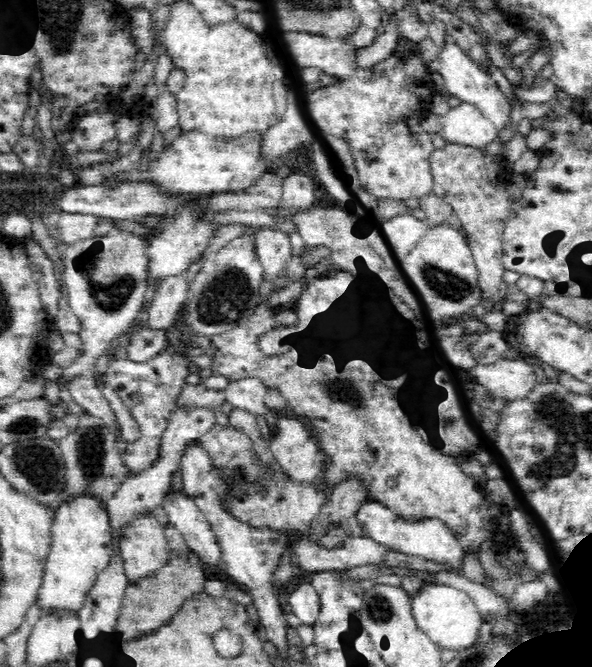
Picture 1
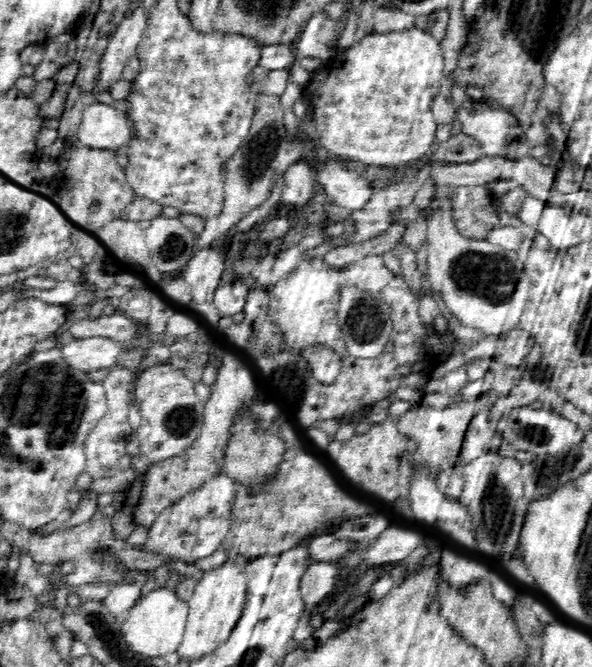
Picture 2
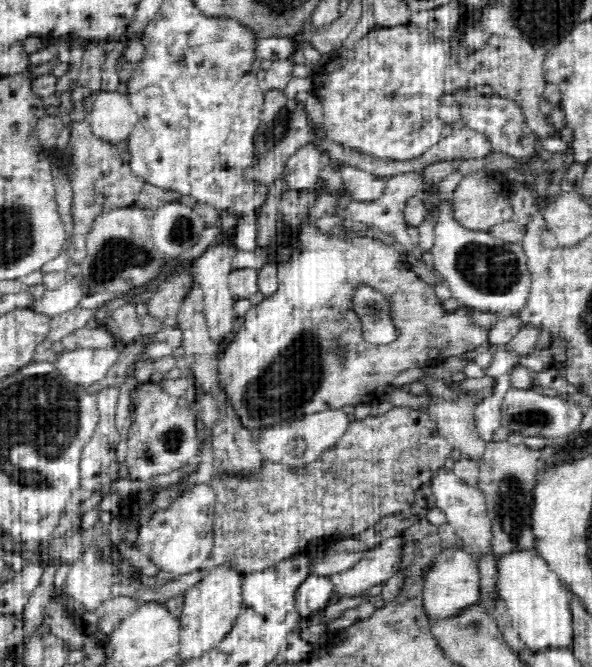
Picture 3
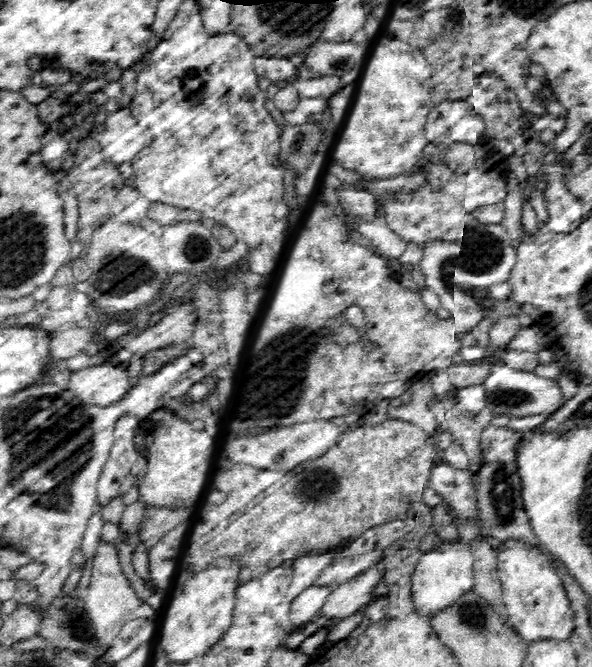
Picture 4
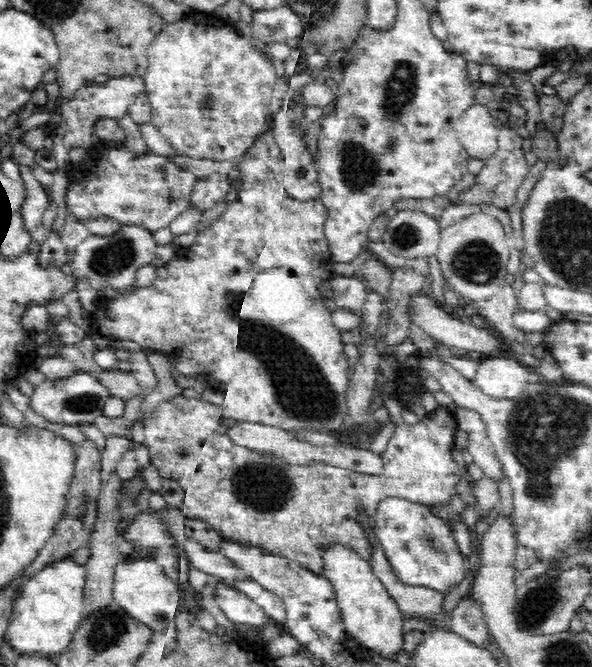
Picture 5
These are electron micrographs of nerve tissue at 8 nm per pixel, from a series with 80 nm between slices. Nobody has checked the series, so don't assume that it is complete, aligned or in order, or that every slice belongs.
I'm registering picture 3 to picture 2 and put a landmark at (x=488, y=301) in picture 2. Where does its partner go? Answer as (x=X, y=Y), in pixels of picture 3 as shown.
(x=496, y=291)

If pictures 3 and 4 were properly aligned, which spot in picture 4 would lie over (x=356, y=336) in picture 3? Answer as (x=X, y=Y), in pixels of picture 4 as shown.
(x=341, y=347)

